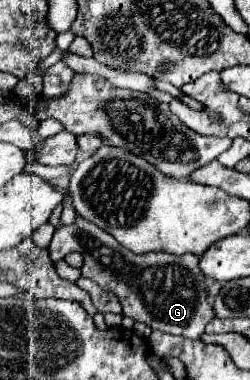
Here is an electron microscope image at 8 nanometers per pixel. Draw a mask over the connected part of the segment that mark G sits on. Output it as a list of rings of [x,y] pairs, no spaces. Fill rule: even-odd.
[[[78,217],[74,225],[62,225],[56,229],[48,251],[52,261],[64,259],[72,251],[82,253],[82,277],[92,279],[104,291],[118,295],[124,309],[122,313],[150,325],[152,329],[176,333],[188,339],[200,339],[204,335],[206,323],[216,317],[214,307],[208,303],[206,275],[200,269],[200,255],[172,255],[164,251],[138,255],[124,249],[110,233],[84,221],[82,217]]]

